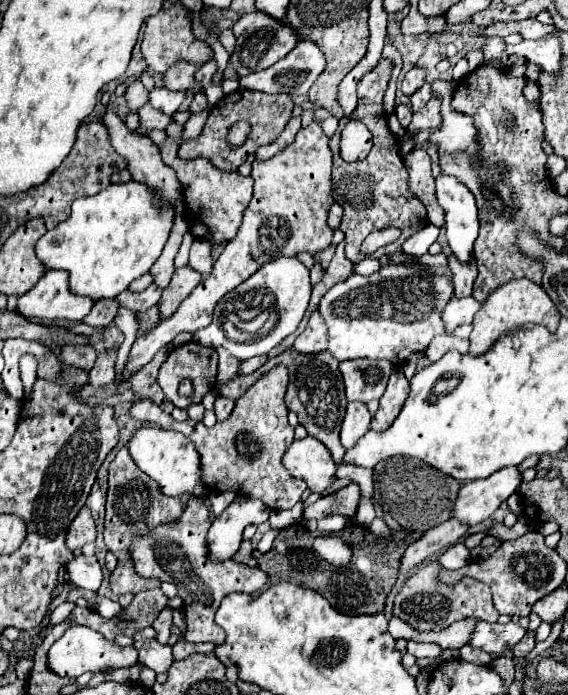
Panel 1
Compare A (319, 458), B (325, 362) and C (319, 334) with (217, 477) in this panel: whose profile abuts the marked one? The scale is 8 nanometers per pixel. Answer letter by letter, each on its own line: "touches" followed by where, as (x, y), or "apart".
A: touches (287, 470)
B: touches (264, 374)
C: apart

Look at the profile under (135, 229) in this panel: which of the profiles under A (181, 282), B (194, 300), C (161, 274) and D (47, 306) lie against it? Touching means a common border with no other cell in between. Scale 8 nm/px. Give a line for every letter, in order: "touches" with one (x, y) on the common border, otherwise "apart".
A: apart
B: apart
C: touches (164, 245)
D: touches (68, 284)

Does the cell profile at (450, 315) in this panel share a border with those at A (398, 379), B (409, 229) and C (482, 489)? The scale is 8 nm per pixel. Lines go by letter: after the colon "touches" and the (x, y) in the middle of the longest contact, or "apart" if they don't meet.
A: apart
B: apart
C: apart

